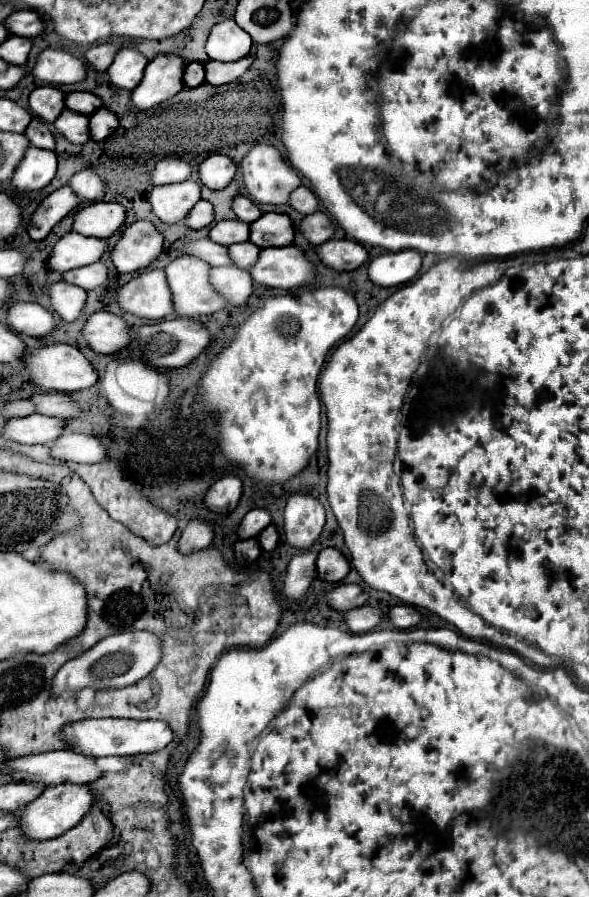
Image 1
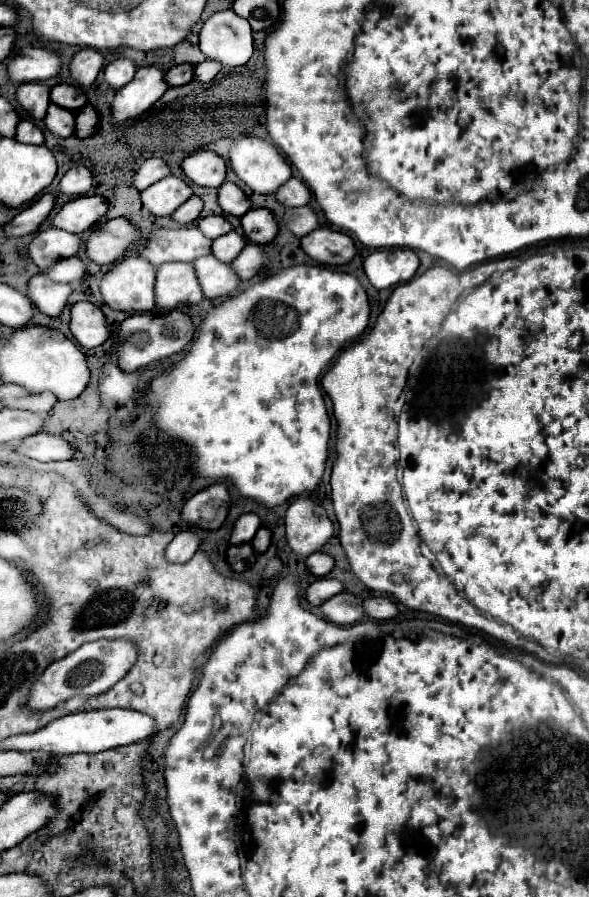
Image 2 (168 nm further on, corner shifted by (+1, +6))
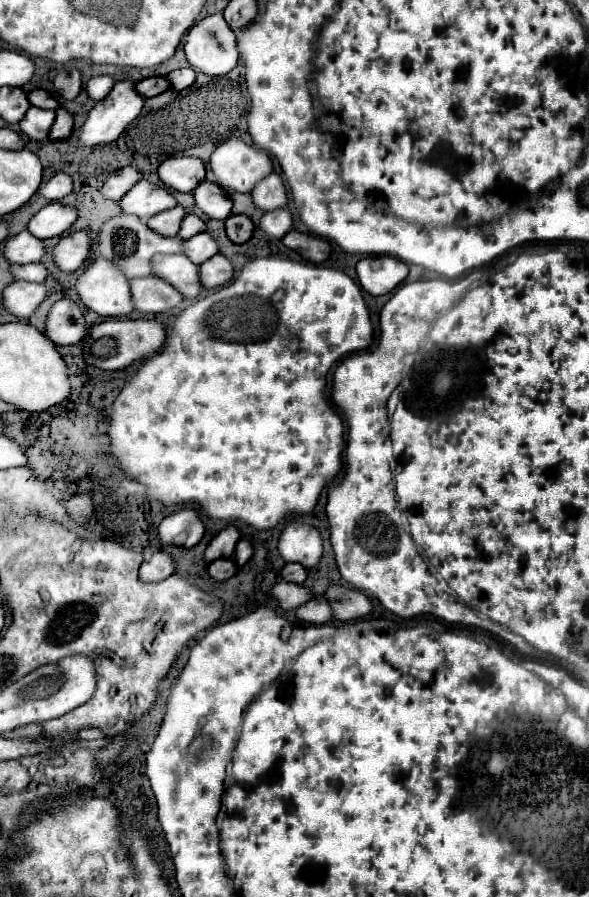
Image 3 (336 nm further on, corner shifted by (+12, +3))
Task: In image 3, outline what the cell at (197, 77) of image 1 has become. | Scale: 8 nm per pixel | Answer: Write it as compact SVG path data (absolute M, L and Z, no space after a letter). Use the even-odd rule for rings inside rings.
M148 77L148 79L142 79L136 83L136 91L140 95L144 95L144 99L156 97L156 95L168 91L168 81L166 81L166 77Z

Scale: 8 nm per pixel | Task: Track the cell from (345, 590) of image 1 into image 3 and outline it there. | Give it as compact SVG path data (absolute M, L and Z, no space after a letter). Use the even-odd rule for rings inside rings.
M276 583L272 589L270 589L270 595L276 599L276 603L280 605L280 609L284 611L290 611L290 609L296 609L300 605L304 605L312 595L306 587L302 585L292 585L292 583Z

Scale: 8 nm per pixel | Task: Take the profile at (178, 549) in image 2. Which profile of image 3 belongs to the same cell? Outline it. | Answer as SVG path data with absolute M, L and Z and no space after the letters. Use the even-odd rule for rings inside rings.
M158 551L140 565L138 575L140 575L140 581L144 581L144 583L158 583L158 581L164 581L166 577L170 577L172 573L174 573L174 561L170 559L168 553Z

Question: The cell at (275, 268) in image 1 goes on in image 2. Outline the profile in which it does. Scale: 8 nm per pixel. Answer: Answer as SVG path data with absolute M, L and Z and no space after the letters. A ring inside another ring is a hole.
M249 242L237 256L237 260L233 260L231 264L241 280L251 280L263 266L267 266L267 262L269 262L267 252L259 244Z

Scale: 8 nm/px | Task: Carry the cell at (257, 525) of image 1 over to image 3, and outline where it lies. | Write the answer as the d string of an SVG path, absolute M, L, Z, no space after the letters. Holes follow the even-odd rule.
M226 527L224 531L220 531L206 547L204 551L204 561L212 563L216 559L228 559L234 555L234 547L240 539L240 531L236 527Z

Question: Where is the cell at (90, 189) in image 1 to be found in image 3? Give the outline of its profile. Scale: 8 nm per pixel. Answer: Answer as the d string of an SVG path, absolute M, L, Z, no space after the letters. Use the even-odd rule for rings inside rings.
M56 173L50 181L46 181L46 183L38 189L38 193L40 193L42 197L46 197L48 201L58 201L58 199L66 197L68 193L72 193L72 179L70 179L70 175L66 175L66 173Z

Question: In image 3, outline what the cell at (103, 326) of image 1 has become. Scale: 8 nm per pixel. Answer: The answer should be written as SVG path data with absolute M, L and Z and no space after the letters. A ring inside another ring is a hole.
M60 299L52 305L46 317L46 335L56 345L74 345L86 335L86 321L80 307L70 299Z

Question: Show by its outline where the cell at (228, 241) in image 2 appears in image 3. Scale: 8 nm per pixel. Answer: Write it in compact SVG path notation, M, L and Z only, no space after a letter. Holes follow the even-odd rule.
M198 233L198 235L194 235L194 237L190 237L190 239L184 241L182 253L184 253L192 263L200 265L200 263L208 261L212 255L218 253L218 245L216 245L216 241L212 239L210 233Z

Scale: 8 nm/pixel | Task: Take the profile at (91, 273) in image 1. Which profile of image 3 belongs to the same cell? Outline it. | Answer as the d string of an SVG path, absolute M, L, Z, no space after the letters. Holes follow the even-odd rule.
M26 263L26 265L10 265L10 273L14 279L32 281L32 283L44 283L46 279L46 267L42 263Z

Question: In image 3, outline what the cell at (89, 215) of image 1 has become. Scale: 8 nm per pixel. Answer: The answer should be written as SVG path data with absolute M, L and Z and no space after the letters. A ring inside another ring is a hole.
M50 203L42 207L28 223L28 231L38 239L60 237L76 221L76 209L62 203Z

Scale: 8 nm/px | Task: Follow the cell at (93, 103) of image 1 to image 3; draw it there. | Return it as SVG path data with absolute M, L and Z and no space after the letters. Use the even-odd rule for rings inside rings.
M34 89L28 93L28 101L40 109L58 109L58 101L44 89Z

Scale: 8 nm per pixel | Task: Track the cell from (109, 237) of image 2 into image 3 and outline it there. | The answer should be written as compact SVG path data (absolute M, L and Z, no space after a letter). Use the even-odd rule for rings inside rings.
M88 231L62 235L52 249L52 261L58 265L58 269L72 273L86 261L88 251L90 251Z

